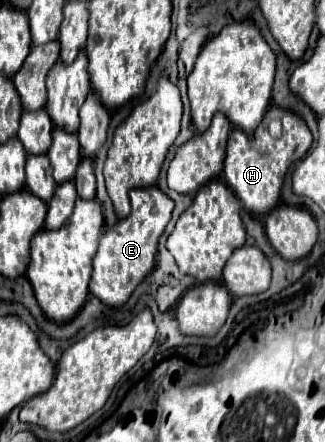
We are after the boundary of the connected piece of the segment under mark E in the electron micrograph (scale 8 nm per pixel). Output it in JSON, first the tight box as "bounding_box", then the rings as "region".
{"bounding_box":[89,185,173,307],"region":[[[157,185],[137,187],[131,191],[129,199],[131,213],[101,235],[99,249],[93,257],[89,291],[109,307],[123,305],[131,297],[133,289],[145,279],[145,275],[153,271],[157,241],[163,235],[173,213],[173,201],[169,201],[169,197],[161,193]]]}

